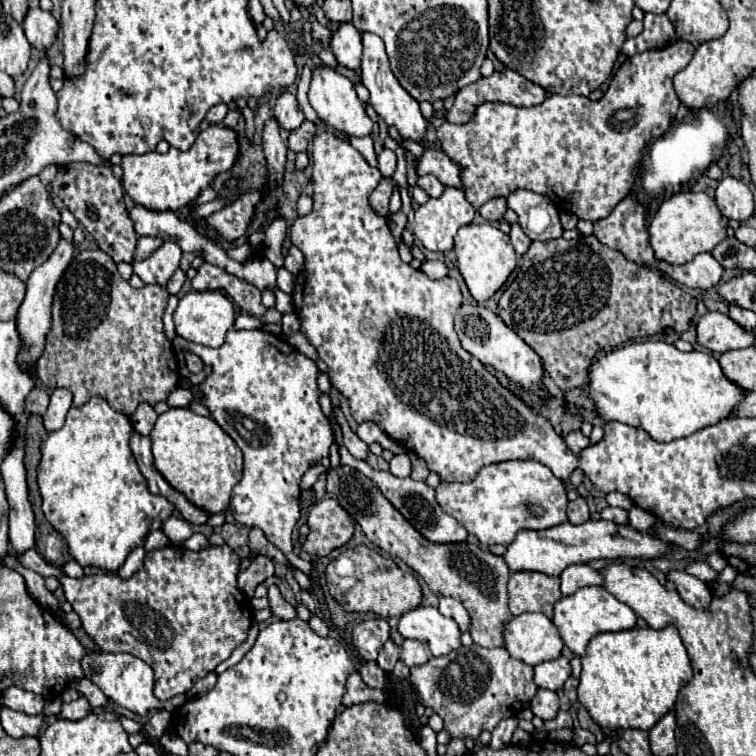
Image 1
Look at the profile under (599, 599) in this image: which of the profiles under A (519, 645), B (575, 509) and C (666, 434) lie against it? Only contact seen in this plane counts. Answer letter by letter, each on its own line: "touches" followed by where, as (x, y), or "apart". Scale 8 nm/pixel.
A: touches (558, 631)
B: apart
C: apart

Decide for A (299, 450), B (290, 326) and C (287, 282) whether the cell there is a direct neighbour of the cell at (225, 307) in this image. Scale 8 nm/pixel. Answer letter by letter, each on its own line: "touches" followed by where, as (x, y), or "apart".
A: touches (207, 345)
B: apart
C: apart

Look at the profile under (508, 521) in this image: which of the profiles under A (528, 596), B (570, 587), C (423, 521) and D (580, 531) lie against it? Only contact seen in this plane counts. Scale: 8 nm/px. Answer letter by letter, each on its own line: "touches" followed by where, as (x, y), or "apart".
A: apart
B: apart
C: touches (448, 513)
D: touches (535, 529)

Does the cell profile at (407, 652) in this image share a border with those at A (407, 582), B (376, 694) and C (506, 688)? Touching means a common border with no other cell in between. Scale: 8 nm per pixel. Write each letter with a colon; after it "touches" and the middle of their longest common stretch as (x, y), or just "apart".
A: apart
B: apart
C: touches (422, 663)

